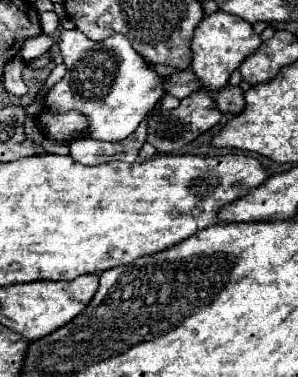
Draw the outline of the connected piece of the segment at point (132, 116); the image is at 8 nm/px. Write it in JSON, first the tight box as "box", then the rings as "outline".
{"box":[46,29,164,143],"outline":[[[62,29],[58,37],[58,45],[62,47],[82,47],[86,45],[86,65],[84,65],[84,51],[80,57],[64,55],[68,69],[64,79],[60,79],[48,93],[46,93],[46,109],[52,113],[66,113],[78,111],[88,119],[88,131],[76,139],[98,139],[118,143],[126,139],[130,133],[136,131],[140,121],[156,107],[158,99],[164,95],[160,75],[148,69],[148,63],[132,49],[130,41],[122,35],[112,35],[100,43],[90,41],[78,29]]]}

